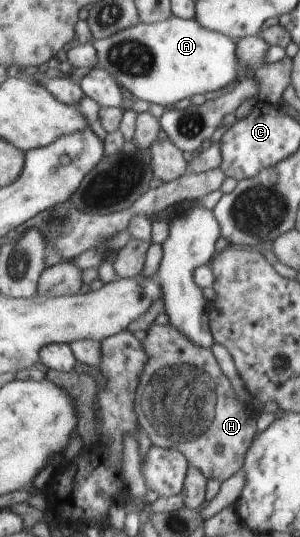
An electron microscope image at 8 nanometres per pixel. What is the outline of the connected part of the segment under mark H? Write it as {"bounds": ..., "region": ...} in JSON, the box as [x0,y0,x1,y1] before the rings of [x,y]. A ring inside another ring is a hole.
{"bounds":[134,323,258,483],"region":[[[153,323],[141,343],[147,361],[145,373],[138,379],[134,397],[137,423],[153,444],[160,448],[177,448],[187,458],[189,465],[200,469],[208,479],[222,483],[235,475],[242,468],[244,453],[256,436],[258,413],[238,398],[230,379],[220,370],[212,351],[192,344],[173,324]]]}

